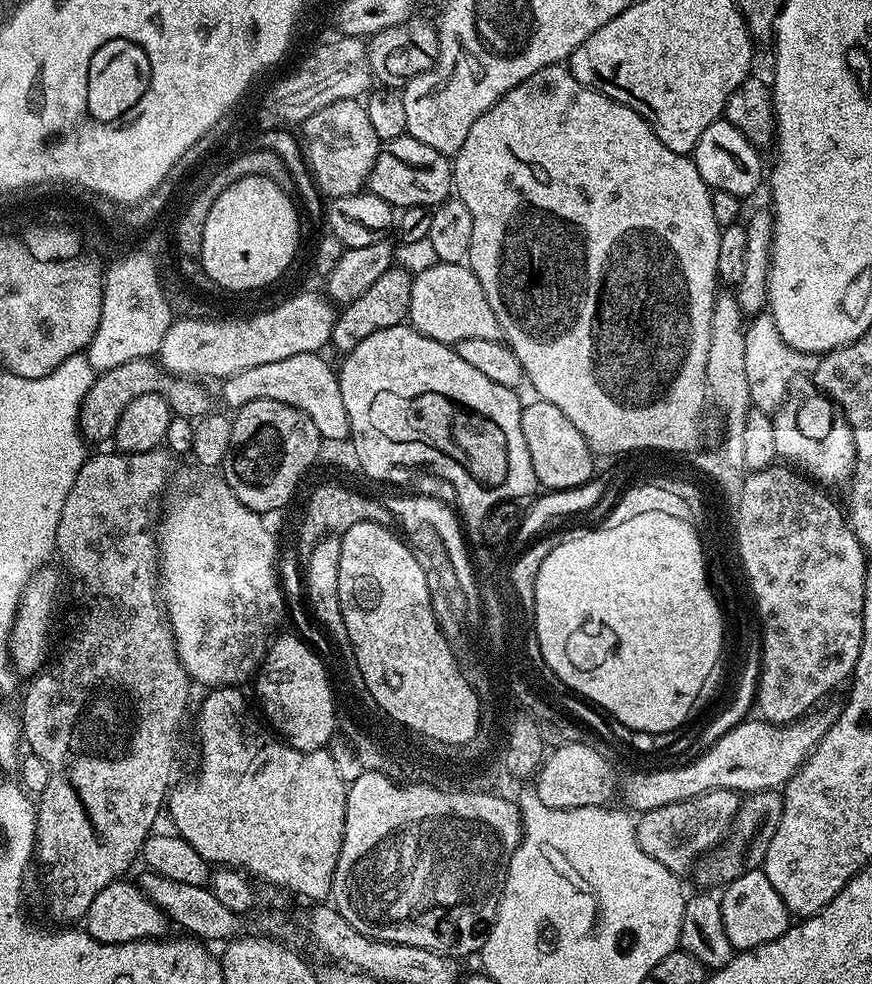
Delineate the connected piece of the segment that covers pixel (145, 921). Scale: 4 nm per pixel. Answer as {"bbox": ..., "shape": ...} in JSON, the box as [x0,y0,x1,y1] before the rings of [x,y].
{"bbox":[82,878,170,944],"shape":[[[121,878],[110,882],[90,902],[90,910],[82,921],[83,931],[98,944],[135,944],[163,937],[170,921],[164,911],[140,889],[139,883]]]}

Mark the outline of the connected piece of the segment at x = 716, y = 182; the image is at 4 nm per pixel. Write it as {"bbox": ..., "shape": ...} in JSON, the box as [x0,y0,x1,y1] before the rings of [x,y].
{"bbox":[690,118,766,198],"shape":[[[721,118],[706,126],[702,138],[698,138],[698,146],[690,155],[698,166],[698,174],[702,174],[702,182],[706,182],[713,192],[747,198],[754,195],[760,183],[766,180],[766,164],[760,161],[760,152],[761,149],[751,144],[738,126]]]}

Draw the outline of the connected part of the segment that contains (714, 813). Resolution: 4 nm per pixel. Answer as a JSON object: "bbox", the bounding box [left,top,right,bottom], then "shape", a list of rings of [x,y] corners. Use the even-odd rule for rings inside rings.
{"bbox":[636,788,741,873],"shape":[[[727,788],[710,790],[689,800],[674,802],[670,806],[658,806],[658,810],[639,813],[636,820],[638,846],[642,846],[642,850],[646,850],[650,858],[662,862],[662,866],[666,866],[672,872],[691,873],[701,857],[721,843],[720,836],[727,837],[731,833],[741,803],[741,793],[732,792]]]}

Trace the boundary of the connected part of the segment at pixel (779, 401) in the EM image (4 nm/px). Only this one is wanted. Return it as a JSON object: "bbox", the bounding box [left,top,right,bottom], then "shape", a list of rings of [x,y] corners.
{"bbox":[744,313,820,414],"shape":[[[759,313],[753,320],[753,326],[751,323],[750,329],[744,335],[747,386],[753,407],[770,414],[786,402],[794,378],[802,372],[806,374],[816,368],[820,356],[817,353],[798,352],[790,347],[778,332],[771,313]]]}

